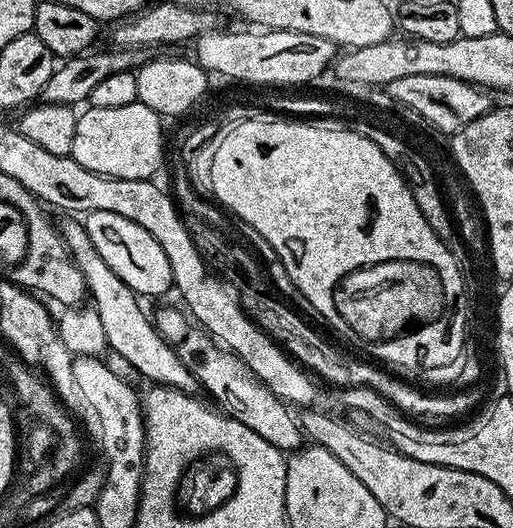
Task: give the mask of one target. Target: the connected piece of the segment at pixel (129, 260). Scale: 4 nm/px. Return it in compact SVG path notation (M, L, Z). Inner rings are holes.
M93 212L86 215L85 225L89 232L89 240L93 240L93 248L121 276L121 280L136 295L163 294L172 289L169 260L165 260L165 252L161 252L161 244L141 228L141 224L133 224L133 220L125 220L125 216L117 216L117 212Z

